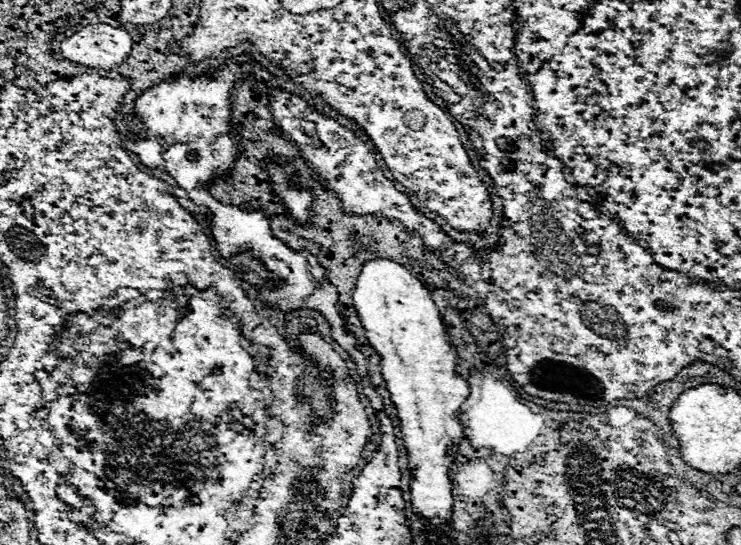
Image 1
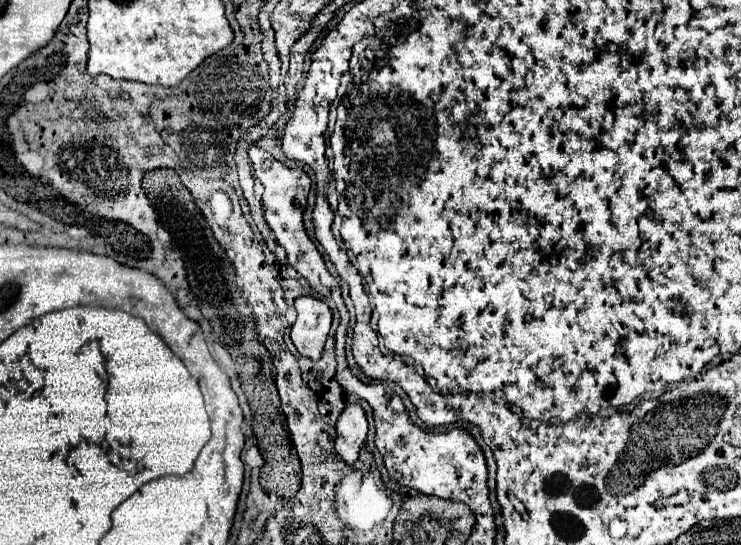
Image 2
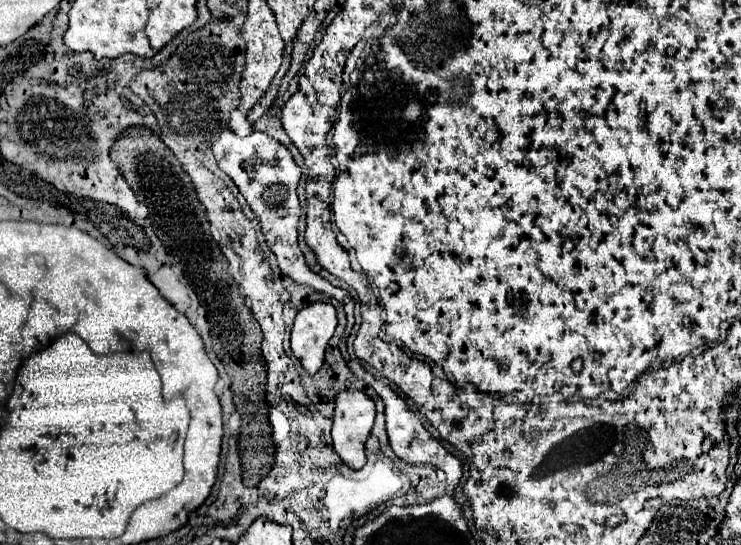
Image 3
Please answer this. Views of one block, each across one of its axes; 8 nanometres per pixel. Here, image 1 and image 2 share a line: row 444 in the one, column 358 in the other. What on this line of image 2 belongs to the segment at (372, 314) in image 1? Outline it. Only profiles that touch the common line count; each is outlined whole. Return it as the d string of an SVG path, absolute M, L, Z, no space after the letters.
M348 404L344 408L336 424L336 434L336 452L346 464L354 464L368 434L368 422L360 404Z

